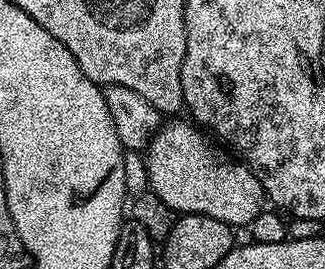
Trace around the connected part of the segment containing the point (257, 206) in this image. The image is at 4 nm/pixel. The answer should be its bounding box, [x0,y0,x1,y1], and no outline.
[143,119,267,226]

